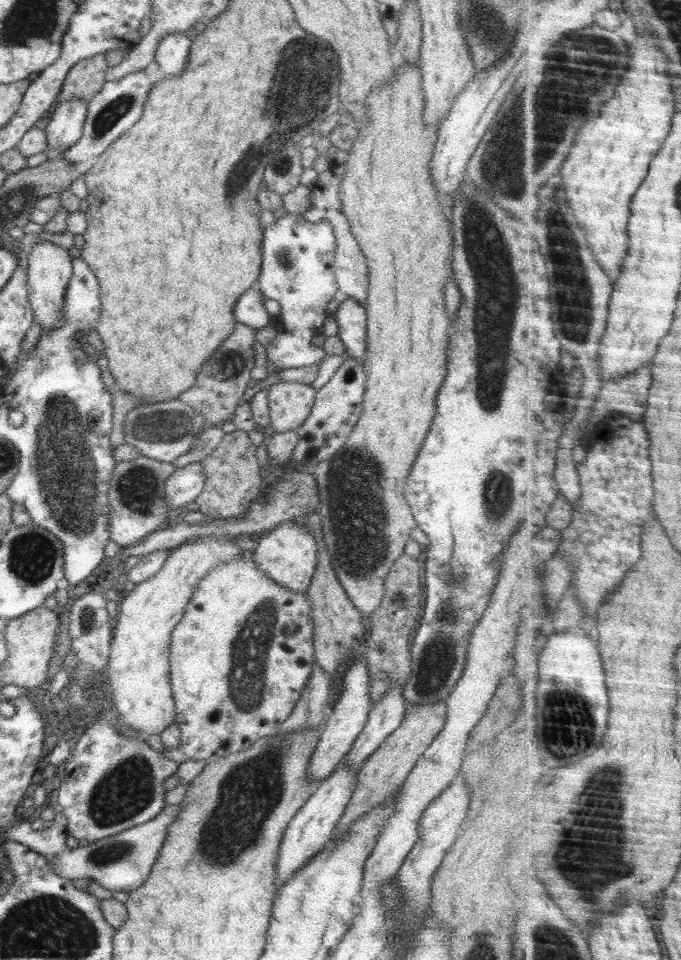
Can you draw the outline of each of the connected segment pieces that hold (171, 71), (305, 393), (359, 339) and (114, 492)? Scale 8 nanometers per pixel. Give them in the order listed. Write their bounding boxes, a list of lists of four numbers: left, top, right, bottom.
[[155,33,191,75],[268,381,316,432],[335,298,367,364],[108,455,176,547]]

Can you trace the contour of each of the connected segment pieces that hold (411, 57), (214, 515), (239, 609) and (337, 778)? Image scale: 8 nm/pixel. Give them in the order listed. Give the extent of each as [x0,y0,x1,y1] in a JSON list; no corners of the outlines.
[[392,4,422,62],[194,429,265,520],[170,542,314,760],[274,763,357,890]]

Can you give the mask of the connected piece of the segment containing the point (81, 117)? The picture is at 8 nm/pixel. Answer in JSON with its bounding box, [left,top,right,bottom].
[44,99,87,155]

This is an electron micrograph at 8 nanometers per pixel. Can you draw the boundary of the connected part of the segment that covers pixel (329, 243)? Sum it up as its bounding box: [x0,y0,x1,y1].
[255,213,337,370]

